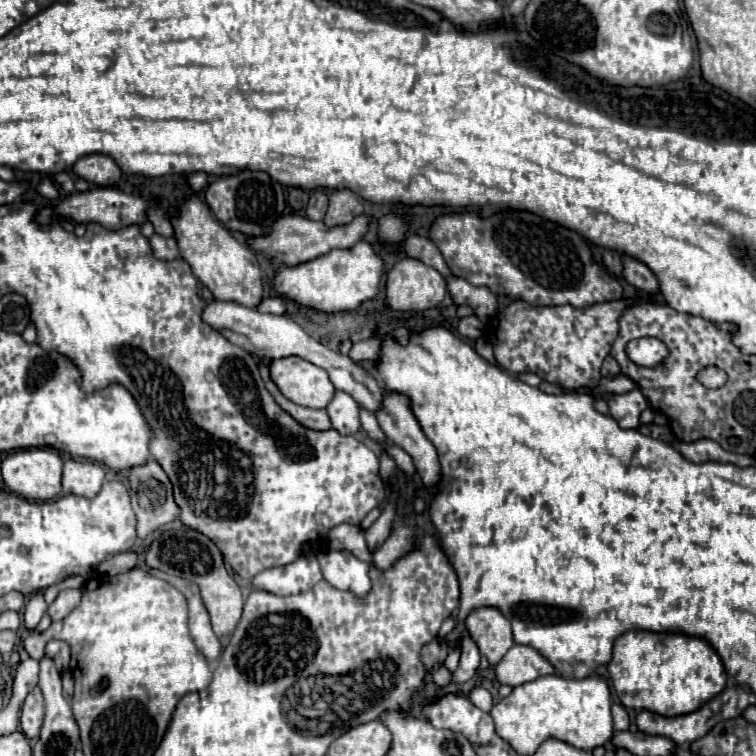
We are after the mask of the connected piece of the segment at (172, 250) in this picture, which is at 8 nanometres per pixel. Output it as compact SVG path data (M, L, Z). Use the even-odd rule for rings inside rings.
M154 234L150 238L150 246L152 246L152 252L156 258L160 260L174 260L180 256L180 250L178 250L178 244L174 238L164 238L160 234Z

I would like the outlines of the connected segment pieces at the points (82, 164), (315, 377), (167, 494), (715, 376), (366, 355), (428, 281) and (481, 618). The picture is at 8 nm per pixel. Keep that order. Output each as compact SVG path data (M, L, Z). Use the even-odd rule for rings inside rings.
M108 154L82 156L74 164L72 170L76 176L90 180L96 186L114 186L122 176L122 170L118 168L118 164Z
M296 356L272 362L270 374L278 390L298 406L322 410L334 398L334 386L328 374Z
M150 460L144 468L132 468L128 472L130 476L130 496L132 496L132 508L136 512L138 518L138 536L144 540L148 534L152 534L154 530L172 524L174 520L178 520L180 516L180 508L174 500L174 492L172 492L172 482L166 476L166 472L162 470L162 466L156 460ZM156 482L156 484L150 484Z
M707 366L700 370L697 380L706 388L720 388L726 382L726 374L722 370L717 370L716 366Z
M374 336L374 338L368 338L368 340L364 340L364 342L356 342L356 344L350 348L348 356L350 356L354 362L360 362L360 364L362 364L362 362L372 360L374 354L378 354L378 348L380 348L380 338Z
M402 258L388 272L386 298L392 310L428 310L438 306L446 292L444 276L416 258Z
M486 606L472 610L466 618L466 628L478 644L480 654L484 654L492 666L496 666L514 644L510 622L498 608Z

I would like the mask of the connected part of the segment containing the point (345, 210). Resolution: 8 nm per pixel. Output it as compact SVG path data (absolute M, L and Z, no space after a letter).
M336 190L330 196L330 206L324 222L328 226L342 226L362 214L362 202L352 190Z

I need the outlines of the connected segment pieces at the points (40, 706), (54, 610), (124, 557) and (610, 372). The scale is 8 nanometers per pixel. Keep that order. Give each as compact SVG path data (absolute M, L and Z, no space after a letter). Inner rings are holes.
M34 688L24 704L22 704L22 716L20 716L20 724L22 724L22 732L28 738L36 738L36 732L40 732L40 724L44 720L44 700L42 700L42 690Z
M66 588L48 606L48 614L52 616L52 620L62 620L80 604L80 598L82 598L82 588Z
M122 552L122 554L116 554L116 556L112 556L112 558L108 558L108 560L104 560L100 566L98 566L98 570L102 572L102 574L122 574L122 572L128 572L128 570L132 570L136 564L138 564L138 552Z
M608 356L608 358L604 360L604 364L602 364L602 376L604 376L604 378L614 378L614 376L620 376L618 362L616 362L612 356Z

